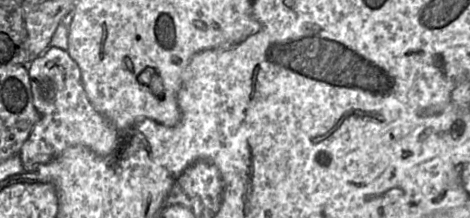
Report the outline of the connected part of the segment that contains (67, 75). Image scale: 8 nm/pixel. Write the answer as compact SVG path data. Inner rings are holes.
M49 47L29 68L37 121L19 155L26 172L35 171L71 147L81 146L107 158L118 148L119 133L91 104L85 92L78 64L66 50Z

